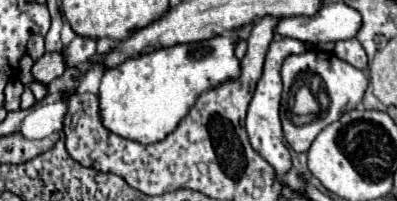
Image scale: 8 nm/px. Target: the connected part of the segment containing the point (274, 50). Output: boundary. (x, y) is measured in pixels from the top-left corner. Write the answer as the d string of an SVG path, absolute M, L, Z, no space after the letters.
M280 38L274 40L268 54L266 54L266 64L264 64L264 74L256 86L256 92L252 96L252 102L248 106L248 116L246 116L246 132L250 138L252 148L268 162L272 164L272 168L276 170L278 176L284 176L290 172L292 168L292 158L290 158L290 150L284 144L284 134L282 134L282 126L280 126L280 94L282 94L282 80L280 80L280 68L284 58L292 56L292 54L302 54L304 42L294 40L294 38Z

